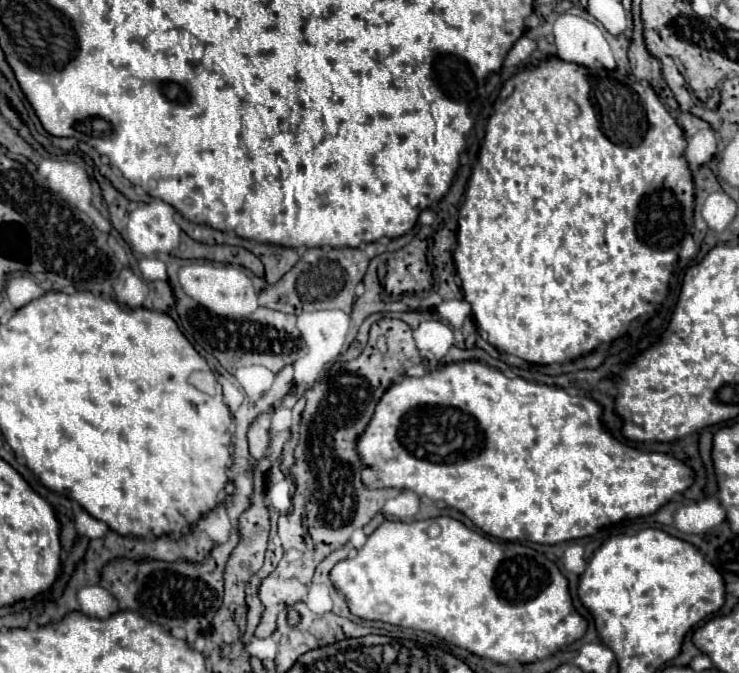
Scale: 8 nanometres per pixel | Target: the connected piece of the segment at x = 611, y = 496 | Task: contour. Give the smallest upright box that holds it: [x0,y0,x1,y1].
[359,361,695,545]

